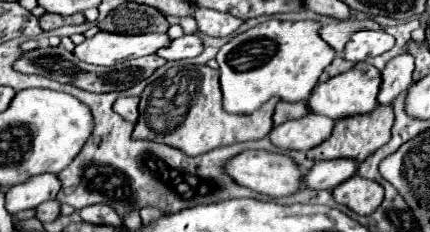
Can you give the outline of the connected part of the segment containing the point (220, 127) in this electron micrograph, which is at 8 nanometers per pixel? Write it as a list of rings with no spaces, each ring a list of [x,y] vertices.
[[[174,65],[170,67],[158,81],[150,83],[140,97],[140,117],[138,123],[132,131],[132,139],[148,139],[156,143],[164,143],[170,147],[176,147],[184,151],[186,155],[202,155],[208,153],[216,147],[224,145],[234,145],[234,143],[244,143],[244,141],[256,141],[262,139],[270,133],[272,129],[272,113],[274,105],[278,99],[270,99],[264,103],[258,111],[250,115],[232,115],[222,109],[222,99],[220,99],[220,83],[218,83],[218,71],[210,69],[208,65]]]

